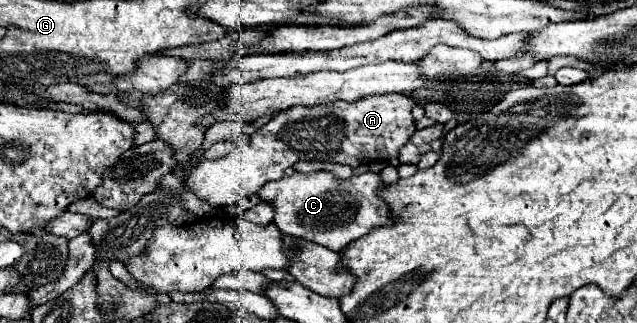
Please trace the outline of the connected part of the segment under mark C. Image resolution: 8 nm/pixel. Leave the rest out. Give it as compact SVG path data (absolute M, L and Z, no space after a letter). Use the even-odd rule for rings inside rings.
M329 171L313 173L293 173L279 181L269 181L259 191L259 199L275 207L273 223L281 233L293 235L295 239L305 239L329 247L331 251L343 251L349 243L367 235L377 225L387 225L391 221L389 207L379 197L383 181L377 173L353 175L345 181L335 179Z

